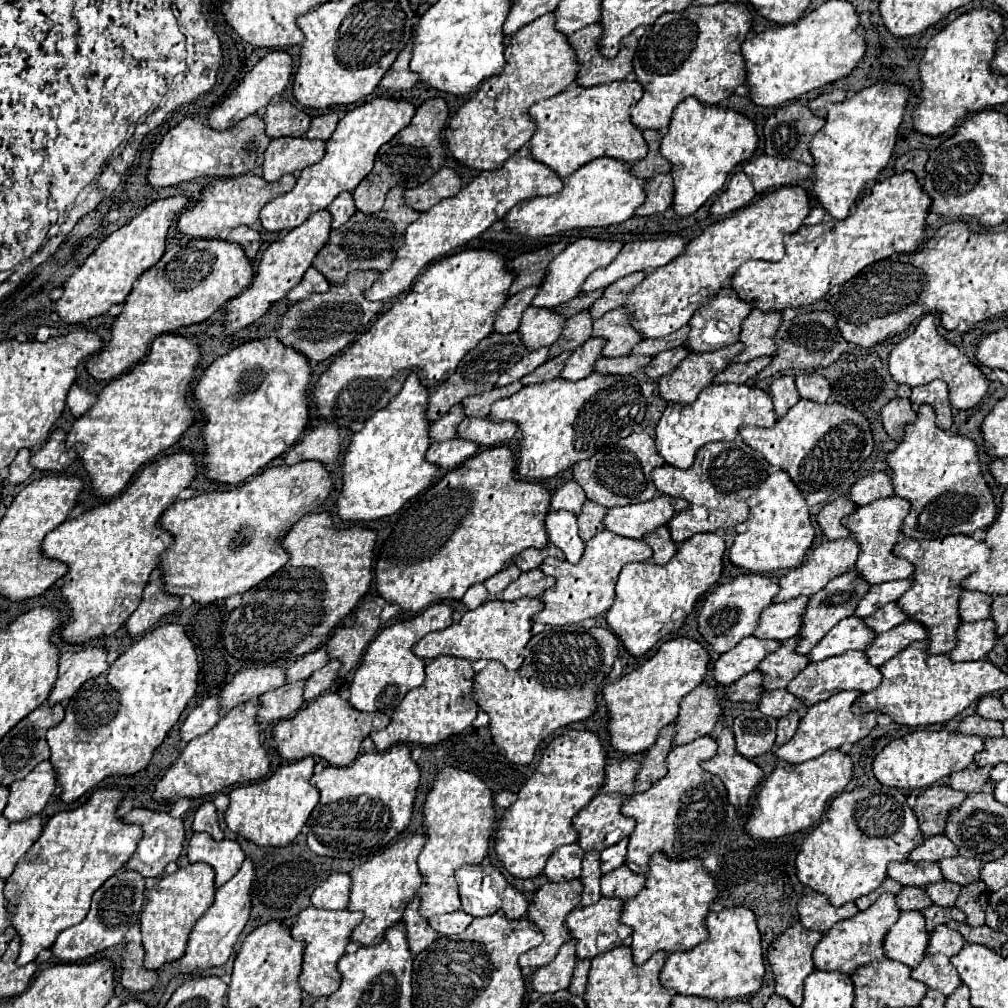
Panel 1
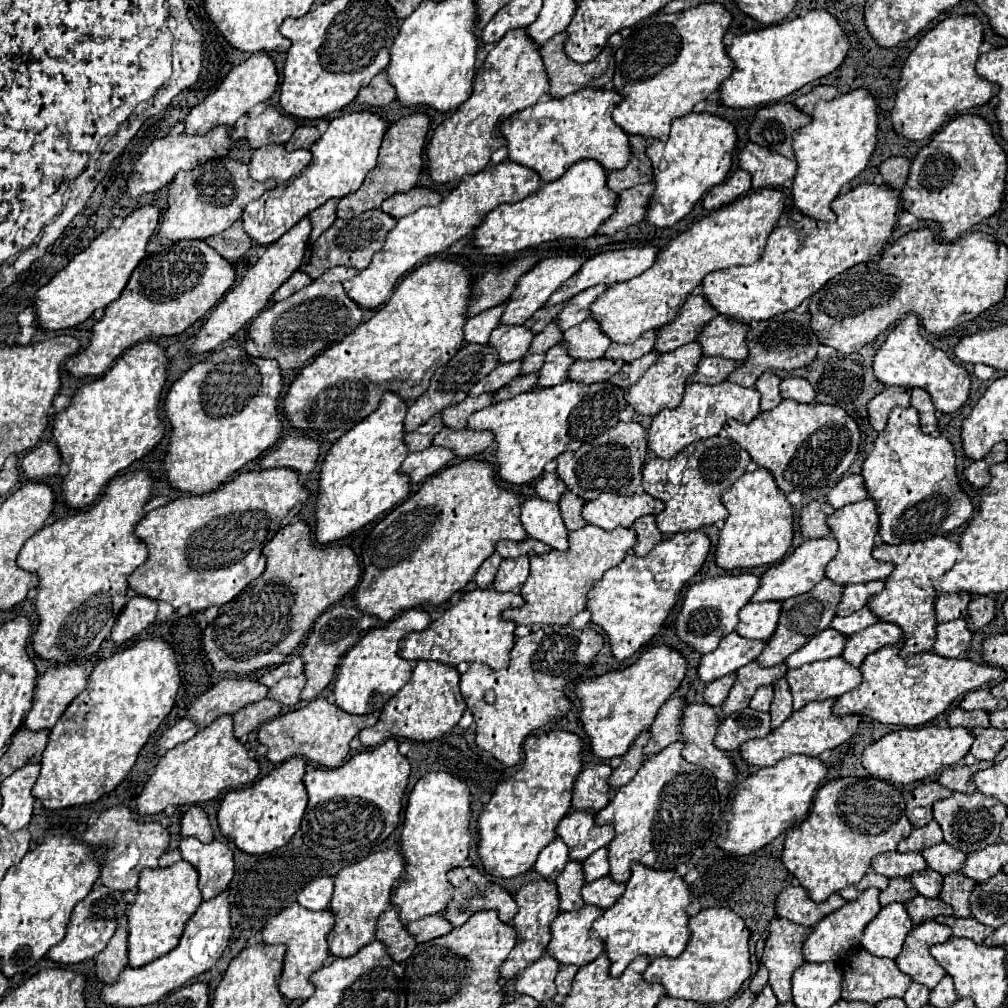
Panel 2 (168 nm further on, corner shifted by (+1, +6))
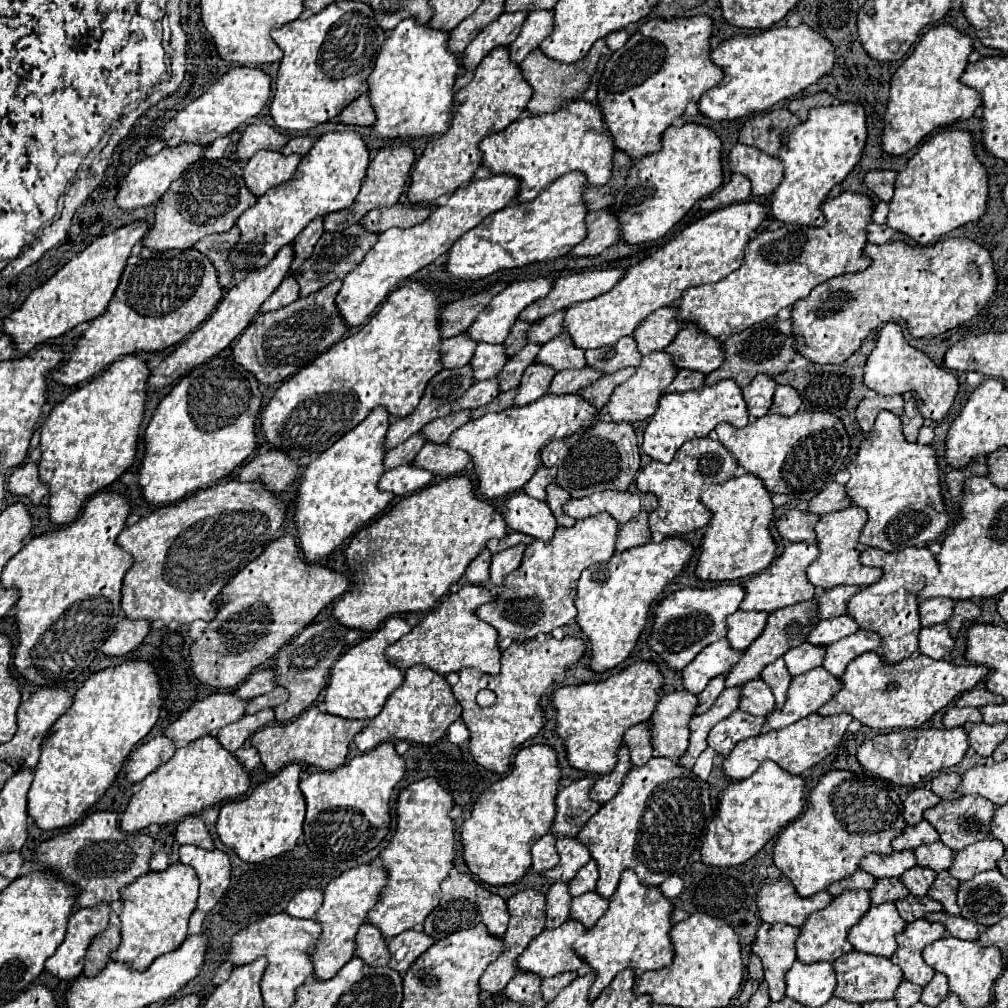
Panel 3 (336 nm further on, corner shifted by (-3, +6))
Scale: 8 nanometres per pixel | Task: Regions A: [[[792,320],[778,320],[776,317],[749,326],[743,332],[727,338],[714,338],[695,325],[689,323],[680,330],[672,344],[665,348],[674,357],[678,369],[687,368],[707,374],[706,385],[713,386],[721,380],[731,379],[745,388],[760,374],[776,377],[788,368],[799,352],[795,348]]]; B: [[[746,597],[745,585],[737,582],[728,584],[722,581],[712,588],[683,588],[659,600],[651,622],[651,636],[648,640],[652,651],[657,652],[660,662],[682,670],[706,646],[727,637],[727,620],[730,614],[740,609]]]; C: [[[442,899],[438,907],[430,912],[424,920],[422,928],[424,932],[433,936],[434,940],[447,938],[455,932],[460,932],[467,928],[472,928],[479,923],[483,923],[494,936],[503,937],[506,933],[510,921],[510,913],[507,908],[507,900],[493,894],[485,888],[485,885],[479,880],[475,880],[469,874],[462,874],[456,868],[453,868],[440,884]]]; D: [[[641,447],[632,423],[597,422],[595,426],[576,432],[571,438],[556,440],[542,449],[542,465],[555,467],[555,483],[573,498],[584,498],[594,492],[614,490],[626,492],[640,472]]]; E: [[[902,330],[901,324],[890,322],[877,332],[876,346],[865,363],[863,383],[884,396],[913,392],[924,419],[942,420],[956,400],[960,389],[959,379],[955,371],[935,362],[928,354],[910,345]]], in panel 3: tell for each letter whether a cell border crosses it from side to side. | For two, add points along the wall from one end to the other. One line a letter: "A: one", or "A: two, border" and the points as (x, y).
A: two, border (721, 339), (725, 357), (720, 367), (714, 368), (707, 374)
B: one
C: one
D: one
E: one

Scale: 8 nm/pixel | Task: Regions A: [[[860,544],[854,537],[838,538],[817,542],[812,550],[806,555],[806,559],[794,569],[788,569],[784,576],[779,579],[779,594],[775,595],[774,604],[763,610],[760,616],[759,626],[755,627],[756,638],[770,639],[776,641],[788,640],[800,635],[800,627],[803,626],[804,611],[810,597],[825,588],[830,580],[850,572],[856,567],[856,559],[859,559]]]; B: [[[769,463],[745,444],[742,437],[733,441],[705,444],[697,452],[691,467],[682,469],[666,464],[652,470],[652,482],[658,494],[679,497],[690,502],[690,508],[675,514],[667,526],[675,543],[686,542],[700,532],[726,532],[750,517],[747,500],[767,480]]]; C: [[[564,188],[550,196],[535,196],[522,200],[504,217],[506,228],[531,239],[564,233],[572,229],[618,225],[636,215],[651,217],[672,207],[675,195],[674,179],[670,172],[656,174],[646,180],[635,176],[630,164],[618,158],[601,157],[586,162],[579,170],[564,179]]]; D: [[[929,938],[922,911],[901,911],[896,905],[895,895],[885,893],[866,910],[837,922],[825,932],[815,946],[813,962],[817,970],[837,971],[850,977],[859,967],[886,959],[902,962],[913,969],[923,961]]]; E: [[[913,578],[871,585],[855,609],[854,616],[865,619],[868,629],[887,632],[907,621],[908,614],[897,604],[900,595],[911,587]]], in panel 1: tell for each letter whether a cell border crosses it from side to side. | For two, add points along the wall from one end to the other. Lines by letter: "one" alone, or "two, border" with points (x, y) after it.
A: two, border (809, 597), (802, 595), (774, 603)
B: one
C: two, border (648, 181), (644, 185), (644, 198), (636, 208), (635, 214)
D: two, border (902, 911), (884, 935), (883, 949), (887, 958)
E: two, border (896, 602), (891, 601), (880, 606), (865, 619)

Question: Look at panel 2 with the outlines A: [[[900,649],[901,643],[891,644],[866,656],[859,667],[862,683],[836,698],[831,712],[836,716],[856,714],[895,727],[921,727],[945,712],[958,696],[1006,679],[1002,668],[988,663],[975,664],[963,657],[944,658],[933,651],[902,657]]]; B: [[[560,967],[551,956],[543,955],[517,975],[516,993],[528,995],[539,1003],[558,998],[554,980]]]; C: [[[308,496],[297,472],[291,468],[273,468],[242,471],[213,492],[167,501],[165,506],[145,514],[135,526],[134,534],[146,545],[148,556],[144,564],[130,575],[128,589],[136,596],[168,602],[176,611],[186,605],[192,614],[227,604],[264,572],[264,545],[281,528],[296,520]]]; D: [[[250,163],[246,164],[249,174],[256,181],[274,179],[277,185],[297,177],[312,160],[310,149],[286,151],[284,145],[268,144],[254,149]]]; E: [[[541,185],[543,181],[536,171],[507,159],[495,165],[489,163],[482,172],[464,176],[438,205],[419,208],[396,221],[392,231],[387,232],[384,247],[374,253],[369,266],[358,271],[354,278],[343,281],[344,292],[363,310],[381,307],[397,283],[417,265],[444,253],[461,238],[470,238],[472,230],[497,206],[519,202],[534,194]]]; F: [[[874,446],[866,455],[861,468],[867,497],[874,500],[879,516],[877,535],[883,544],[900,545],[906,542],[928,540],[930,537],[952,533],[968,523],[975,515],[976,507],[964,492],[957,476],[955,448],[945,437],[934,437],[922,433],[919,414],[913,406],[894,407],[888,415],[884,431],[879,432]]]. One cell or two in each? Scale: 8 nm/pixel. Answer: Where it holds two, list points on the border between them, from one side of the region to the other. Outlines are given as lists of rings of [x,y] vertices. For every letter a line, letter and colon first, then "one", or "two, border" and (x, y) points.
A: one
B: one
C: one
D: one
E: one
F: one

